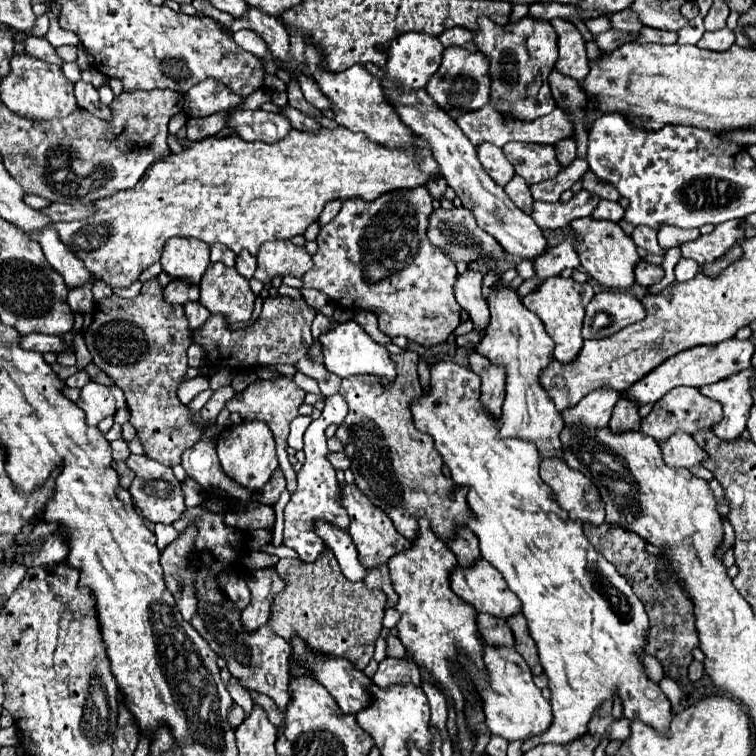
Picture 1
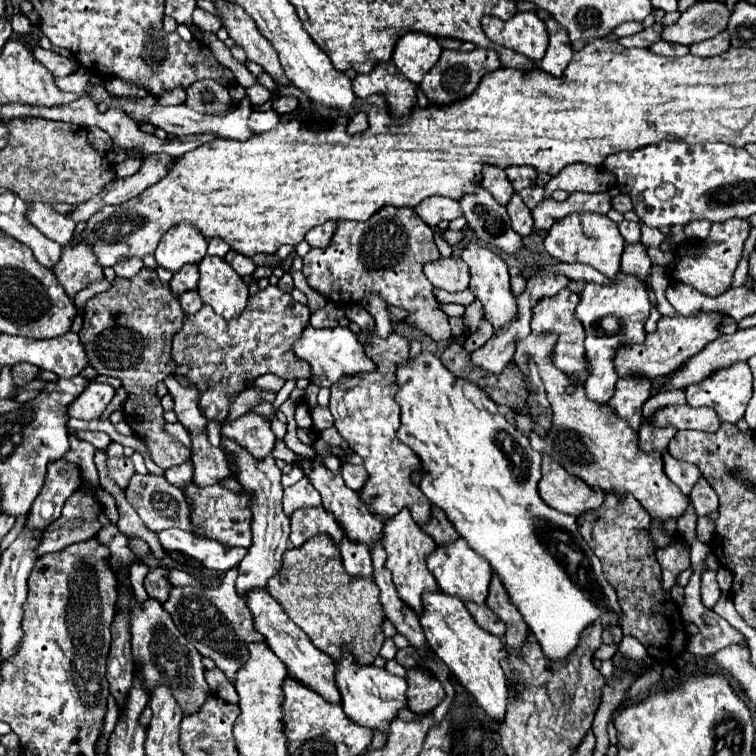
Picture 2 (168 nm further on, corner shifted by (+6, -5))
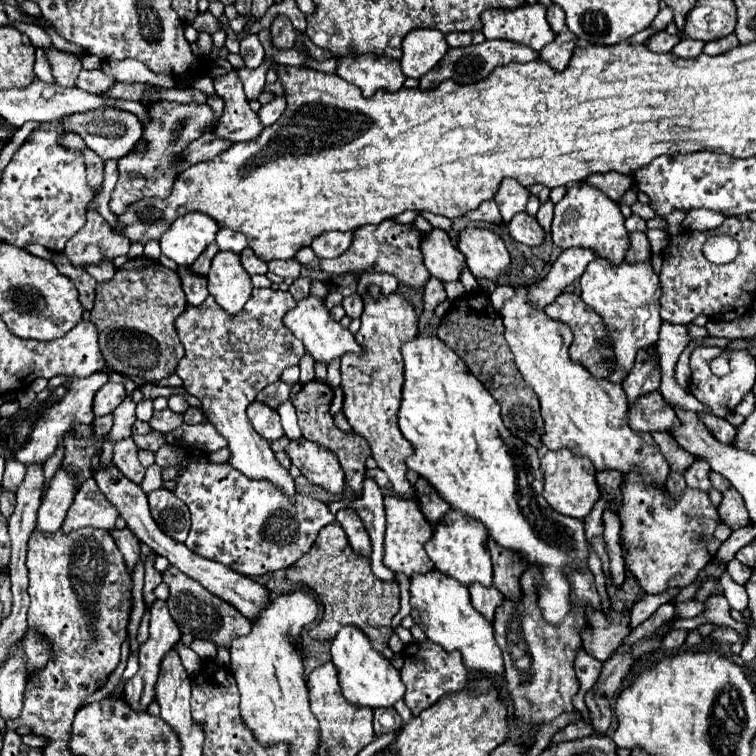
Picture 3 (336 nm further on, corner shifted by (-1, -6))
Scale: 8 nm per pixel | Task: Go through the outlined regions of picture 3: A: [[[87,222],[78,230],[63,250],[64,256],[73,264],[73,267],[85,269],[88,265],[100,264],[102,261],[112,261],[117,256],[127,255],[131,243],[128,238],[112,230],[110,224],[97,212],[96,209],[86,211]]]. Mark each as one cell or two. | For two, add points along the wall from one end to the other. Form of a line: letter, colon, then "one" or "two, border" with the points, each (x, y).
A: one

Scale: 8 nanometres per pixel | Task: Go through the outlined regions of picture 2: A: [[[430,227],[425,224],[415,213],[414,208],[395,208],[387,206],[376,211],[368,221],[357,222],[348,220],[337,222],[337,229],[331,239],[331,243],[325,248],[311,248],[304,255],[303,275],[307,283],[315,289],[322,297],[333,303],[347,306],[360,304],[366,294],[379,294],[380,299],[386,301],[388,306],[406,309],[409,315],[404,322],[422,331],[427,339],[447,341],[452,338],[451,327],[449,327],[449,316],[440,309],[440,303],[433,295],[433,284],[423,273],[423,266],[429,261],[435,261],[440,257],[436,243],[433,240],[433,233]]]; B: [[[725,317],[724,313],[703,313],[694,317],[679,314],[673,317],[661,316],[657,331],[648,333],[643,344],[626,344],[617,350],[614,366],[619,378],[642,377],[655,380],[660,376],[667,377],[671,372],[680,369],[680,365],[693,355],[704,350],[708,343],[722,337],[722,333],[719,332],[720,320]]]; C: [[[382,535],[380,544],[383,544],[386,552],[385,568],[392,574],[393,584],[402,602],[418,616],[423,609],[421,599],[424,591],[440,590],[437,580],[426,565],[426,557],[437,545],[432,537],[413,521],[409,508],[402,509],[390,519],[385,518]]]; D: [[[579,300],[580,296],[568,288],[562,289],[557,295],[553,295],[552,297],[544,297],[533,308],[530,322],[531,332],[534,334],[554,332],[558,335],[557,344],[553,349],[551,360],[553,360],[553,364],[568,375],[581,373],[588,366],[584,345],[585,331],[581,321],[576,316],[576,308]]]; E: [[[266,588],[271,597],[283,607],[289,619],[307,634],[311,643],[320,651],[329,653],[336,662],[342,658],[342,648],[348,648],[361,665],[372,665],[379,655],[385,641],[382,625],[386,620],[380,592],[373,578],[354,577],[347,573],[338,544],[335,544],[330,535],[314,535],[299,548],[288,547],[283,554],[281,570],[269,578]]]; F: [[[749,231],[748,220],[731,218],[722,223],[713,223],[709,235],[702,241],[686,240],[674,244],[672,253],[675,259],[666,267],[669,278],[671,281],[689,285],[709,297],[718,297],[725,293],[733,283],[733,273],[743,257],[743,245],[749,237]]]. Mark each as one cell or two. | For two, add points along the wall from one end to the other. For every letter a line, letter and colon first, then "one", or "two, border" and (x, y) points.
A: one
B: one
C: one
D: one
E: one
F: one

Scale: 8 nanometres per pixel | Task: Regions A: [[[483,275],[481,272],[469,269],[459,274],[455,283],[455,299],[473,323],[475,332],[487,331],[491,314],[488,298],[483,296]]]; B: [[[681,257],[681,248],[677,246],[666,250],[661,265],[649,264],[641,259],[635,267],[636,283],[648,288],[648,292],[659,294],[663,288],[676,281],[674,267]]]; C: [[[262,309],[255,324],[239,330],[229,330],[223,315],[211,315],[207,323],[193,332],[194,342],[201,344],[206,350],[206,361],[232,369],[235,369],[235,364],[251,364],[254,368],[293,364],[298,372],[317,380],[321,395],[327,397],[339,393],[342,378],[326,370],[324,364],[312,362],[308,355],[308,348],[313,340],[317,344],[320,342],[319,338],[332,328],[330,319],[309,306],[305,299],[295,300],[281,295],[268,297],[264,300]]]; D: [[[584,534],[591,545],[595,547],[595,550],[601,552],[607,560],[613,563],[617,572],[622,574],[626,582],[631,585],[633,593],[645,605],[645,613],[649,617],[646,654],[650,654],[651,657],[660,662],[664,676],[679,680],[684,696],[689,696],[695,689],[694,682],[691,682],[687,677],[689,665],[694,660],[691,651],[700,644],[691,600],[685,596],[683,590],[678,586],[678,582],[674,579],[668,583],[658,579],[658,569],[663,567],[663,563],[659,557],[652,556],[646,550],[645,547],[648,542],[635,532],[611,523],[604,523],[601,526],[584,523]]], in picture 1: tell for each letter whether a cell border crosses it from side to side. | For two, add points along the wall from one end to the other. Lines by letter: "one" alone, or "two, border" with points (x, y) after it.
A: one
B: two, border (660, 265), (664, 275), (659, 281), (648, 288)
C: two, border (317, 311), (311, 322), (311, 335), (313, 339)
D: one

